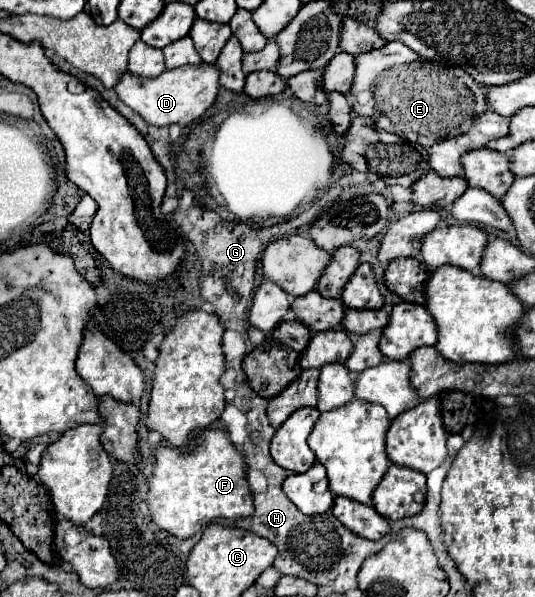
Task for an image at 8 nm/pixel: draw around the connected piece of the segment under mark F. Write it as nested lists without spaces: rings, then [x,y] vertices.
[[[208,428],[200,434],[196,440],[196,446],[192,452],[184,454],[180,448],[172,446],[158,446],[154,450],[154,472],[148,480],[148,496],[146,504],[152,516],[152,522],[166,530],[168,534],[186,540],[192,534],[200,532],[206,524],[210,524],[216,518],[226,518],[226,520],[238,520],[238,518],[248,518],[252,514],[252,492],[246,482],[246,460],[244,456],[234,448],[230,442],[228,434],[224,430],[214,430]]]

